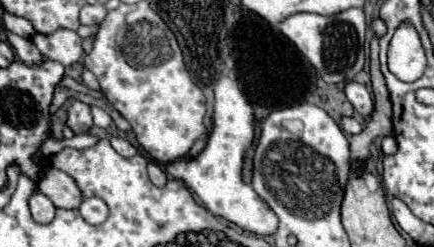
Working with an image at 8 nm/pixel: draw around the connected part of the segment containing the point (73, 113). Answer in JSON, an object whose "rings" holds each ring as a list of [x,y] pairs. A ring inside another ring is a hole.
{"rings":[[[72,101],[70,107],[66,109],[66,125],[76,133],[88,133],[92,129],[92,113],[90,113],[90,105],[82,103],[82,101]]]}

